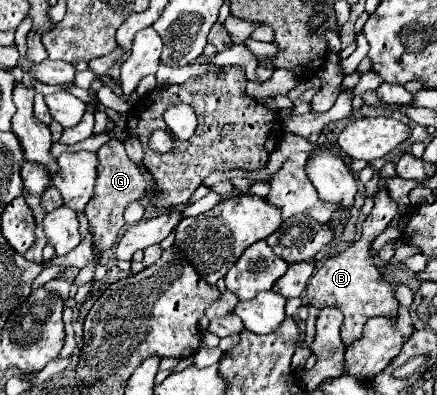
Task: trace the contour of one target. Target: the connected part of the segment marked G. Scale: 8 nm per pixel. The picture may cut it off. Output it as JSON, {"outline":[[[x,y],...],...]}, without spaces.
{"outline":[[[116,138],[98,150],[98,160],[100,166],[98,166],[98,180],[96,180],[96,196],[88,202],[84,214],[88,216],[88,222],[94,230],[94,242],[98,244],[98,250],[104,252],[110,246],[114,246],[118,232],[124,226],[122,214],[126,206],[134,200],[144,200],[148,196],[148,190],[152,190],[152,176],[128,158],[124,144]]]}

